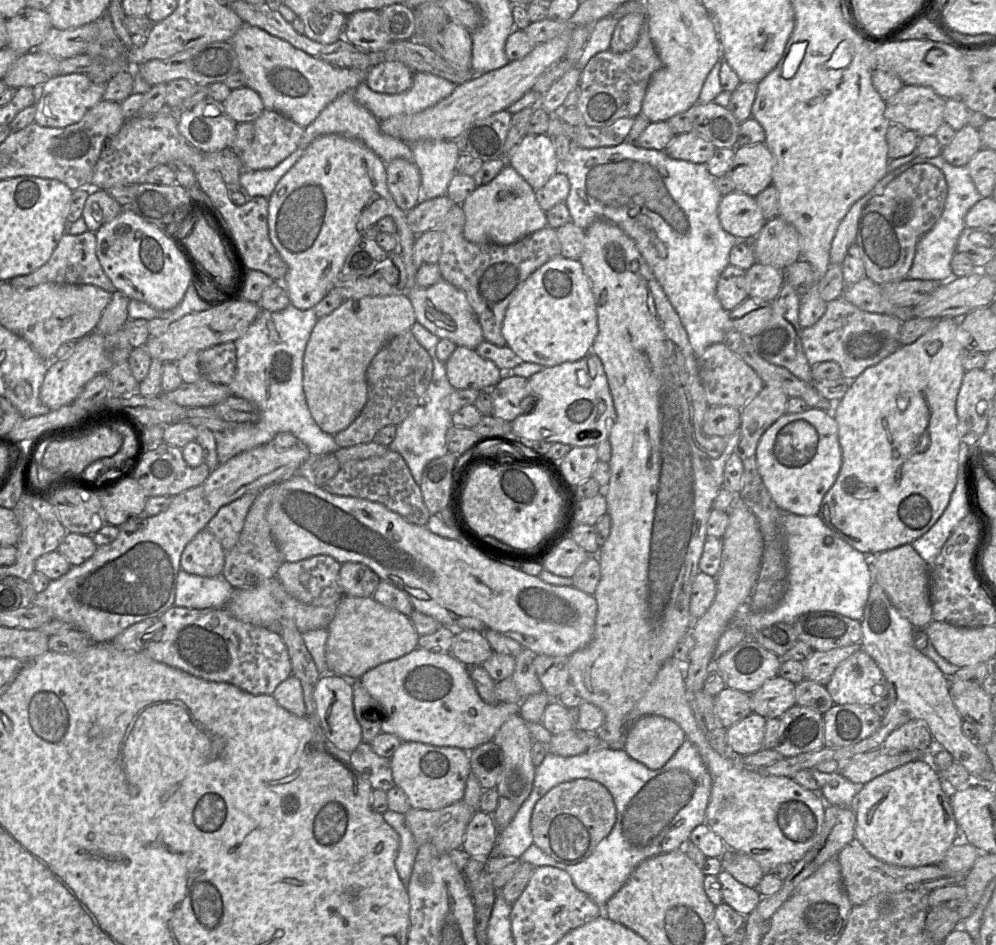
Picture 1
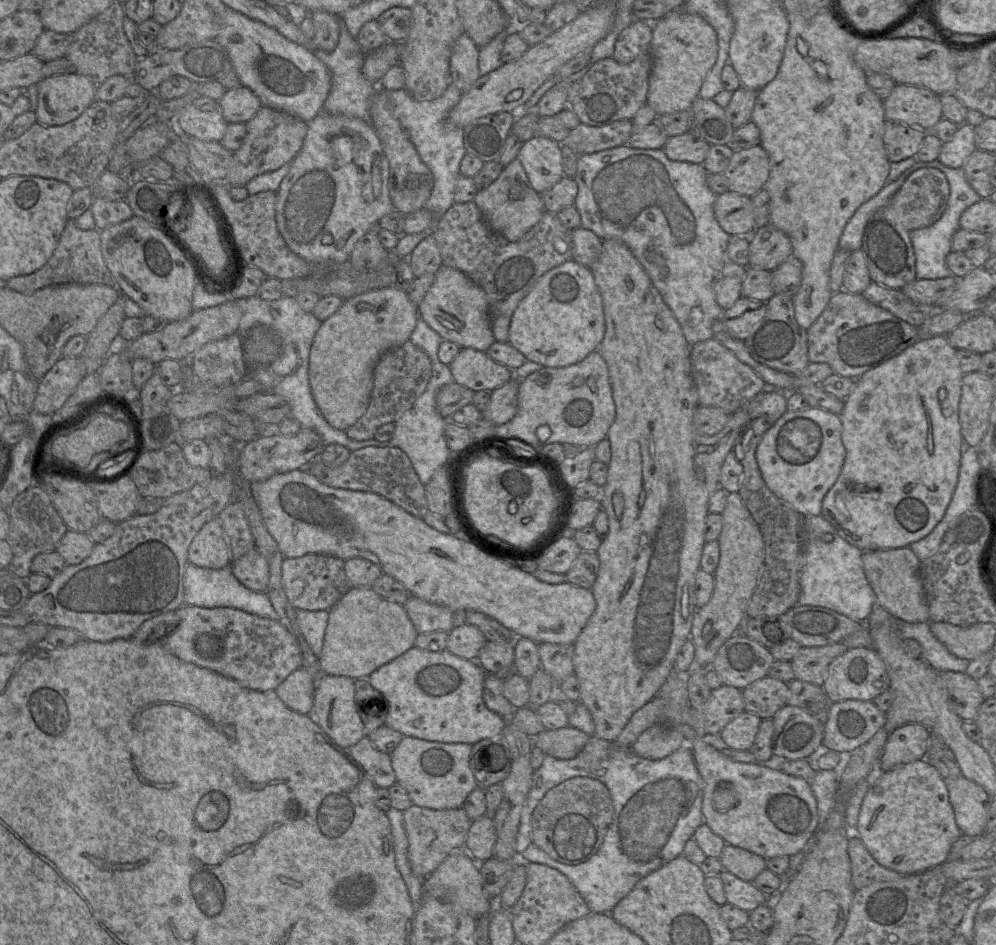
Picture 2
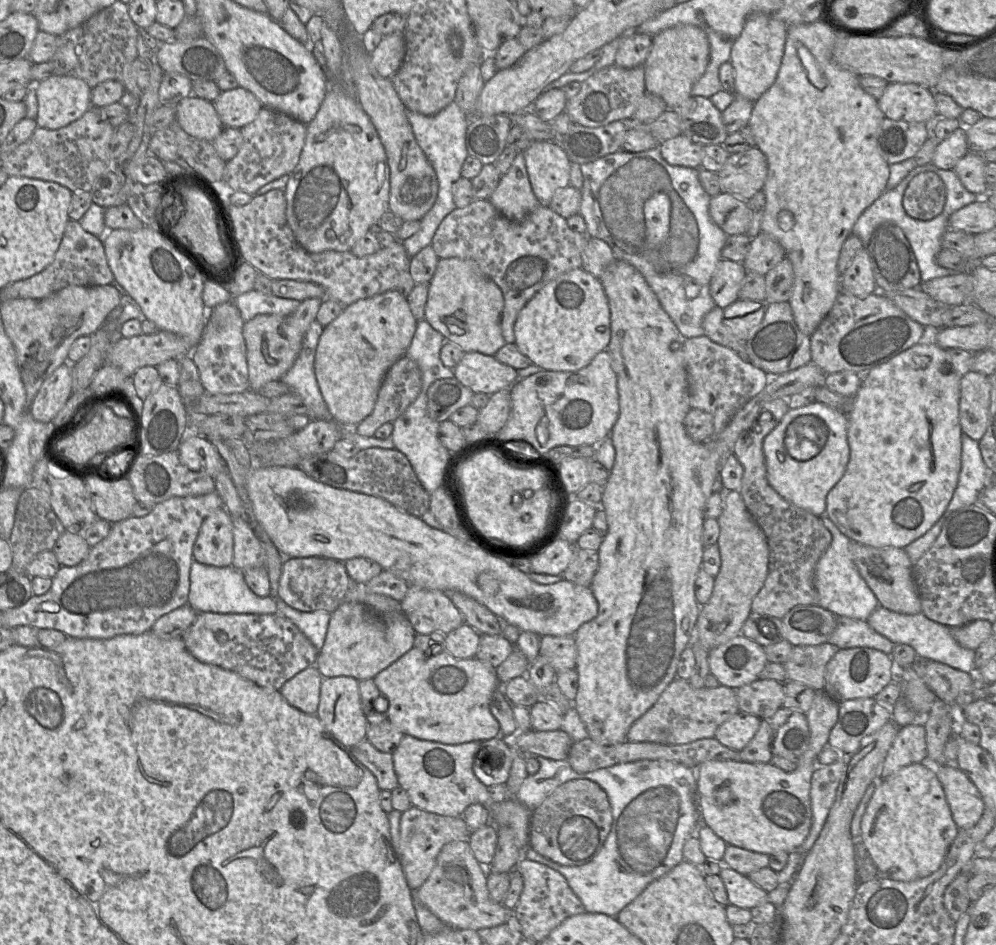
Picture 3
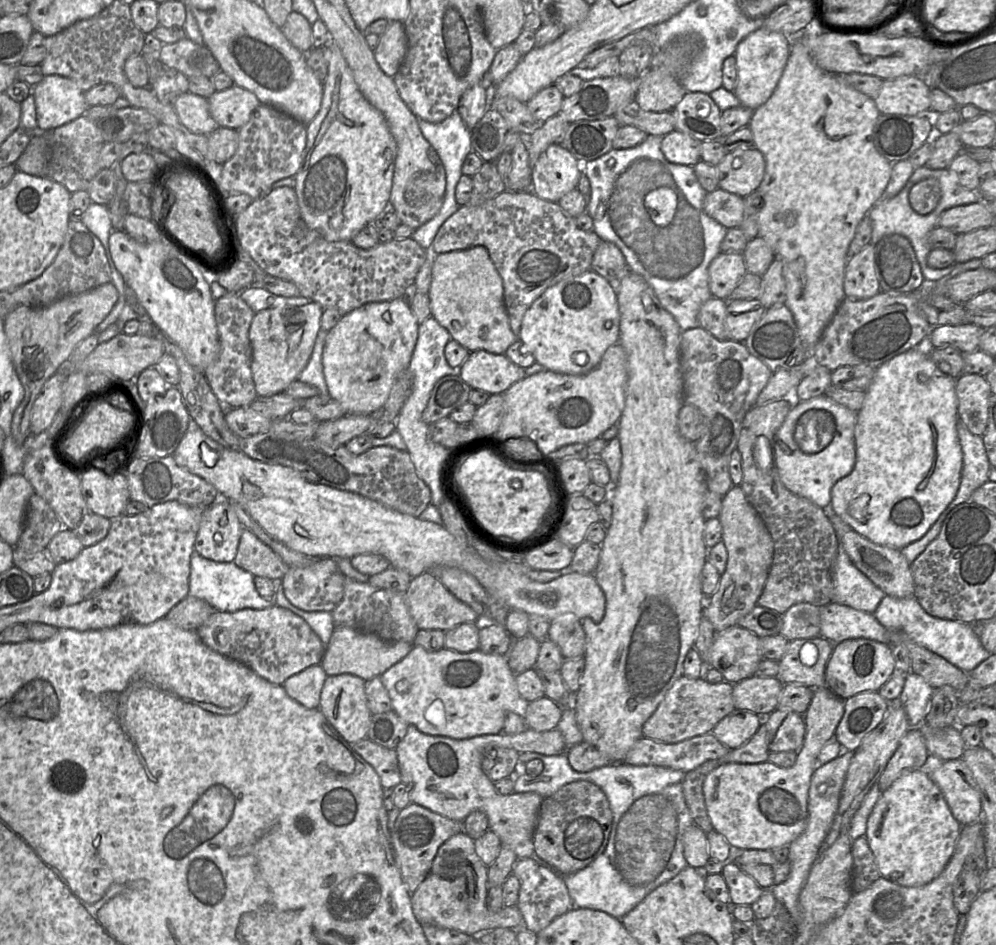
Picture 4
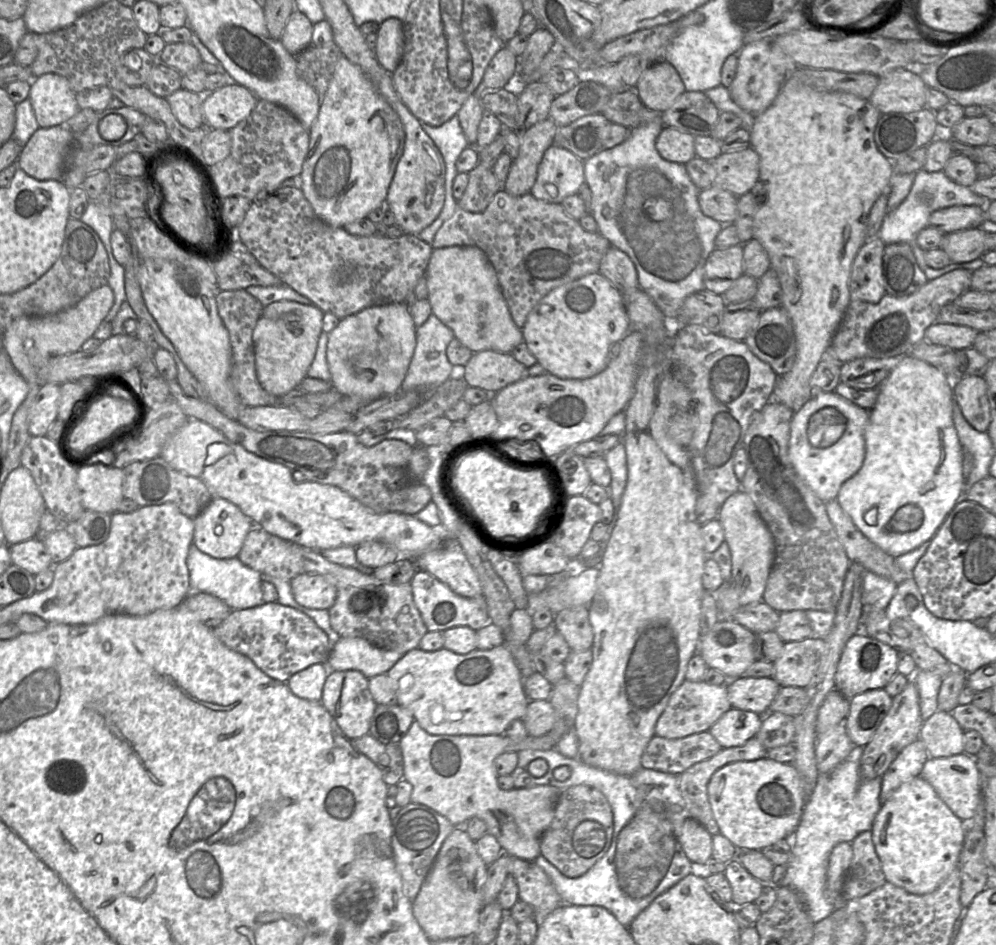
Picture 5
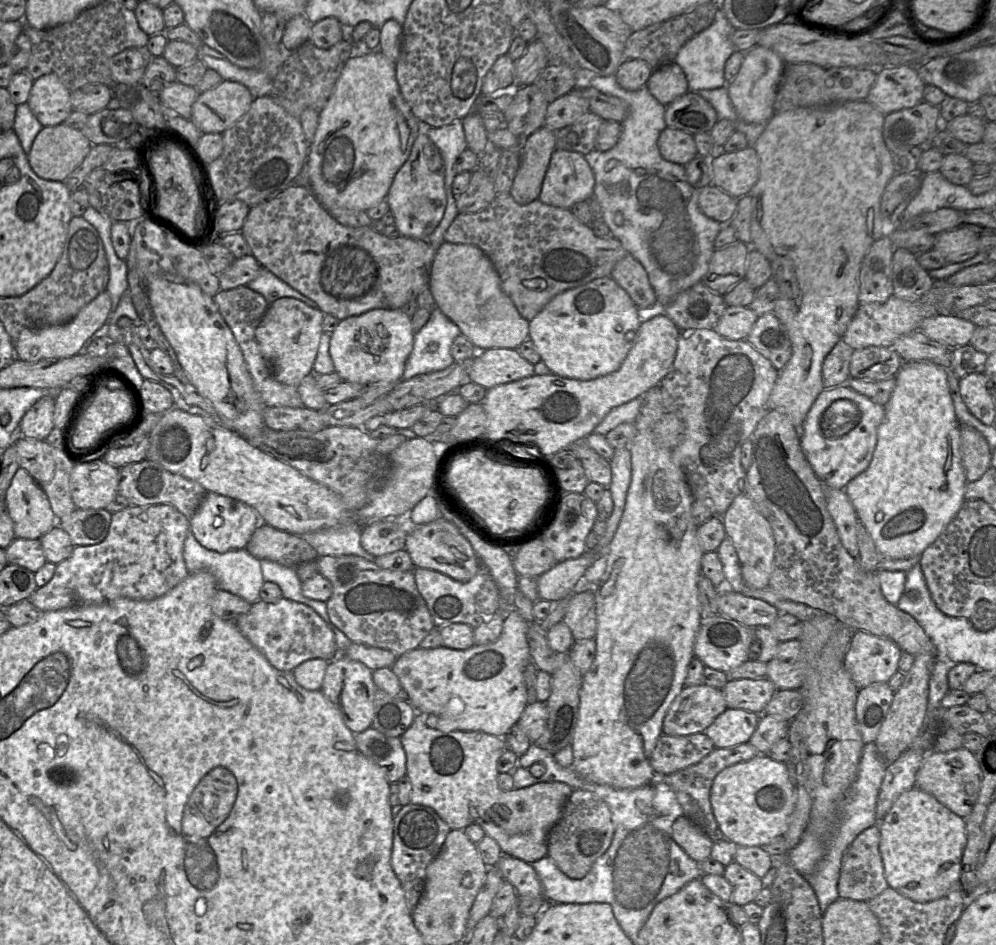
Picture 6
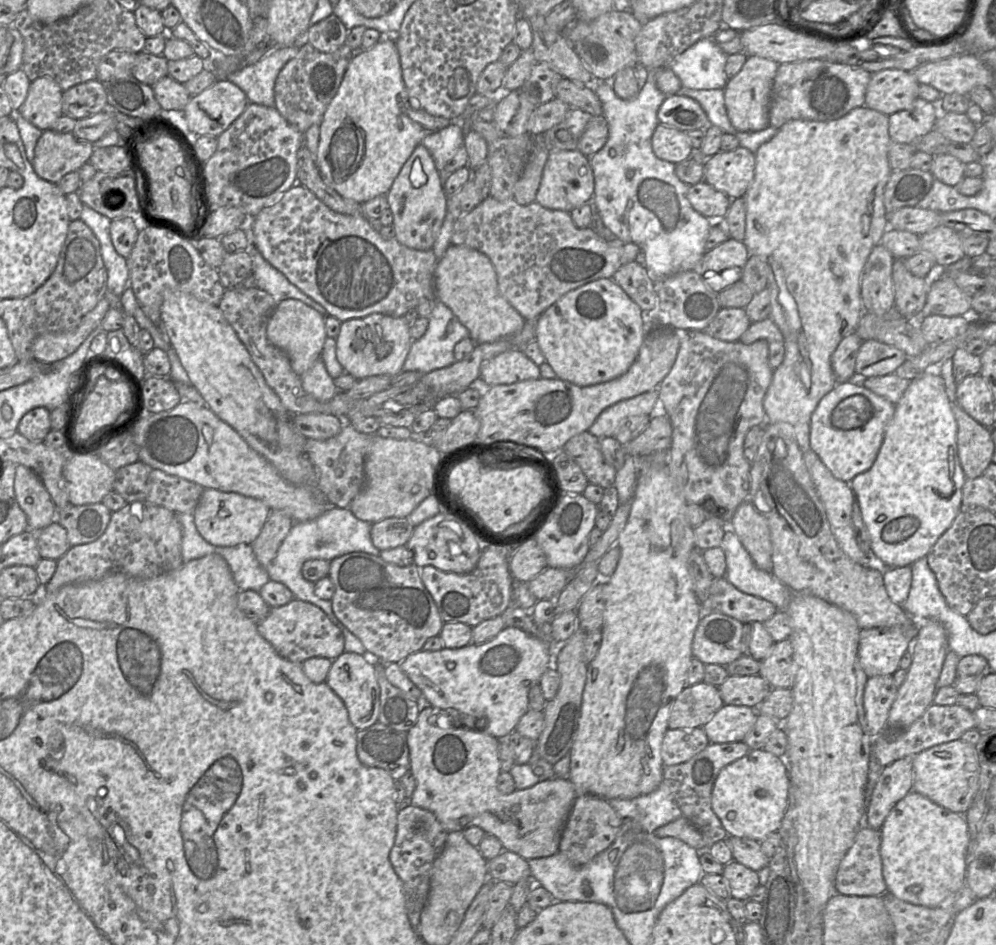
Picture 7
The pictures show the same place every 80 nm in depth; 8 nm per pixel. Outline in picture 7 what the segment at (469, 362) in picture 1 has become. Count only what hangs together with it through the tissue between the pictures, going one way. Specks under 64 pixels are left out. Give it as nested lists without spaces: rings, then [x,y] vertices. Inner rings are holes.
[[[510,349],[482,364],[479,384],[481,387],[491,387],[539,378],[539,366],[522,349]]]

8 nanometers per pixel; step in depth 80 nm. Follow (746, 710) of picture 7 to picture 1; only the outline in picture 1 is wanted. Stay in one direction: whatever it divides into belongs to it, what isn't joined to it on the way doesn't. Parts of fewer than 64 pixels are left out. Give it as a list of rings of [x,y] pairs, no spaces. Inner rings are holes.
[[[751,713],[726,729],[726,742],[736,756],[745,756],[763,749],[766,719]]]

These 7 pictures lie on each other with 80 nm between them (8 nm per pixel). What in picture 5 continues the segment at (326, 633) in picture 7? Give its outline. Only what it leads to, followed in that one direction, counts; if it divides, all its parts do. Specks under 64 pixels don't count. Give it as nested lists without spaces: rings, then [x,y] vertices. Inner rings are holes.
[[[268,602],[253,608],[232,610],[220,625],[213,628],[213,632],[226,647],[247,656],[267,676],[280,682],[287,682],[293,674],[313,664],[326,663],[332,649],[327,634],[309,616],[278,602]]]

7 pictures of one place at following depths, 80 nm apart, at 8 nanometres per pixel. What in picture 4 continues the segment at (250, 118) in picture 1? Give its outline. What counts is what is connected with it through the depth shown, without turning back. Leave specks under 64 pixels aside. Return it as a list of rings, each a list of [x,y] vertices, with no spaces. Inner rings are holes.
[[[233,85],[222,91],[215,91],[208,99],[209,113],[219,127],[240,129],[261,104],[251,91]]]

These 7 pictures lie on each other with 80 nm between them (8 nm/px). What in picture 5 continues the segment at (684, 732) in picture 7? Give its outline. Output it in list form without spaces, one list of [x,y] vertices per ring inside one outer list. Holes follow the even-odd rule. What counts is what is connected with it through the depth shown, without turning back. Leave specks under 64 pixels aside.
[[[708,731],[678,739],[654,735],[641,756],[641,766],[679,775],[692,765],[714,756],[721,749],[722,747]]]

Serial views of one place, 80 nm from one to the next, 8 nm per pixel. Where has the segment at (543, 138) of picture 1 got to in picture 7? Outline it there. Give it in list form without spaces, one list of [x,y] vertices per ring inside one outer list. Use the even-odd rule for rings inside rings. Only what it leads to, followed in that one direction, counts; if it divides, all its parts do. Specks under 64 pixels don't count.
[[[556,150],[550,152],[548,156],[535,202],[551,210],[570,213],[582,204],[592,203],[594,187],[590,157],[583,155],[578,150]]]

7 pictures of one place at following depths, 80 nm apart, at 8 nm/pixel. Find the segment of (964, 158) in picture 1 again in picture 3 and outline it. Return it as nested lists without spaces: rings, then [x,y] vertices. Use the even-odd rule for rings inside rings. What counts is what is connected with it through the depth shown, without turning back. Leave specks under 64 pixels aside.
[[[961,126],[950,137],[938,141],[931,163],[940,169],[950,170],[968,152],[970,152],[970,146],[966,127]]]

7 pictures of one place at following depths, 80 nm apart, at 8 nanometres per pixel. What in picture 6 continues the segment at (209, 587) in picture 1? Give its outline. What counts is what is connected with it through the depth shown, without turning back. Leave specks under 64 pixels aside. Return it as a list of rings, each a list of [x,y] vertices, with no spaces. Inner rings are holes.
[[[191,532],[188,533],[183,548],[184,562],[189,573],[206,571],[216,580],[219,590],[241,597],[250,604],[260,600],[260,590],[264,584],[260,560],[246,549],[218,553],[201,546]]]

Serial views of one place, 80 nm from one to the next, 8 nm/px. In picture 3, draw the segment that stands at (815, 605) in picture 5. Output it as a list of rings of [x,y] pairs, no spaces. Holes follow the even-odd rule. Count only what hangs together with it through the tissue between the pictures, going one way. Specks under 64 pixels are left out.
[[[779,398],[765,403],[753,425],[738,437],[733,450],[743,467],[739,492],[749,513],[765,534],[769,547],[767,577],[752,600],[751,615],[766,614],[781,620],[795,606],[817,604],[815,567],[832,542],[832,534],[819,516],[785,500],[771,487],[767,479],[763,441],[789,409],[787,399]]]

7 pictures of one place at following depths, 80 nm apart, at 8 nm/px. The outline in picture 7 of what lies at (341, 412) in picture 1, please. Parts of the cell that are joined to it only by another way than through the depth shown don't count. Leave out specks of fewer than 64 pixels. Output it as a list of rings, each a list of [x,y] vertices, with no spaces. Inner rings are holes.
[[[372,313],[341,322],[340,332],[336,337],[336,356],[344,371],[357,380],[377,375],[395,376],[403,370],[412,342],[410,325],[403,316]]]

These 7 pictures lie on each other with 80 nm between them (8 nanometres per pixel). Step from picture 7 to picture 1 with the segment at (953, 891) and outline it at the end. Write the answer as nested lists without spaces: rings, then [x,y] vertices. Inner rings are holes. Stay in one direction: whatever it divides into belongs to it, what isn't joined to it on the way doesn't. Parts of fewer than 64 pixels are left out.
[[[924,759],[909,762],[866,783],[857,795],[855,838],[875,858],[901,867],[941,862],[958,840],[963,840],[950,800]]]

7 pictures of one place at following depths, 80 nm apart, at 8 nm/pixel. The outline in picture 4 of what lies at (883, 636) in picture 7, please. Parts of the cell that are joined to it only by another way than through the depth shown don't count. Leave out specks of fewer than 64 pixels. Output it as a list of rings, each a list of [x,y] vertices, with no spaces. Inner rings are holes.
[[[848,639],[834,646],[824,675],[824,685],[846,700],[862,692],[877,692],[896,673],[892,646],[874,640]]]

